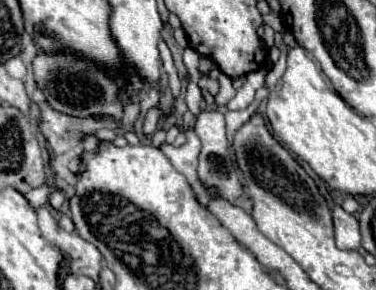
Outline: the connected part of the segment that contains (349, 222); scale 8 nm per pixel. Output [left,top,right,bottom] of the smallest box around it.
[332,205,360,251]

